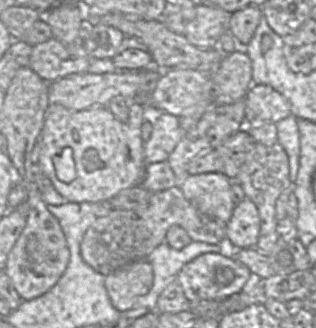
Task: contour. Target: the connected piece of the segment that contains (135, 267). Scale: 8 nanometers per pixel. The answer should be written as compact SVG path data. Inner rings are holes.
M141 259L106 275L105 287L112 305L119 311L127 311L150 291L153 280L151 263Z

